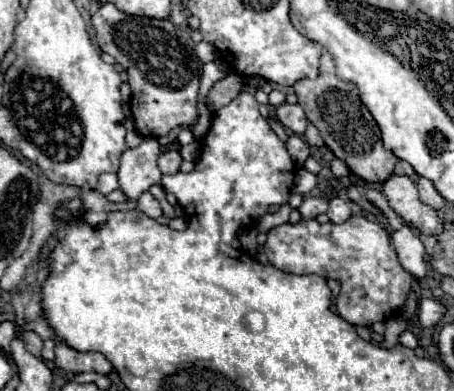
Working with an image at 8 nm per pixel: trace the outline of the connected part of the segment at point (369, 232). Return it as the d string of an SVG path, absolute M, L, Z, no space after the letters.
M353 215L345 223L335 225L335 223L317 223L315 219L309 221L299 221L295 225L285 223L267 233L267 241L263 245L263 251L269 259L269 263L281 271L295 273L295 275L305 275L305 273L317 273L327 279L335 279L341 283L341 293L337 297L337 311L343 319L347 319L353 325L363 325L371 327L377 321L387 321L391 315L395 315L411 289L413 275L407 273L399 259L397 253L389 241L389 233L379 225L367 221L363 215Z

